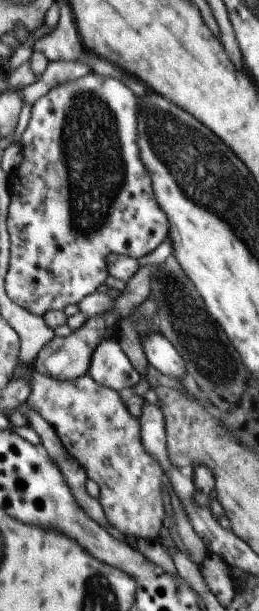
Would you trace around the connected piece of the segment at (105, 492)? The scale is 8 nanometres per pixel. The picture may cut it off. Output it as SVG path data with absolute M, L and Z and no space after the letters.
M29 371L28 383L30 395L26 404L55 429L66 451L79 461L88 478L97 483L100 488L97 502L101 503L109 524L123 534L134 534L137 538L145 540L157 540L160 523L166 517L161 495L161 483L165 481L165 474L159 463L142 445L138 418L129 413L119 393L97 384L89 373L77 380L60 381L37 371Z

